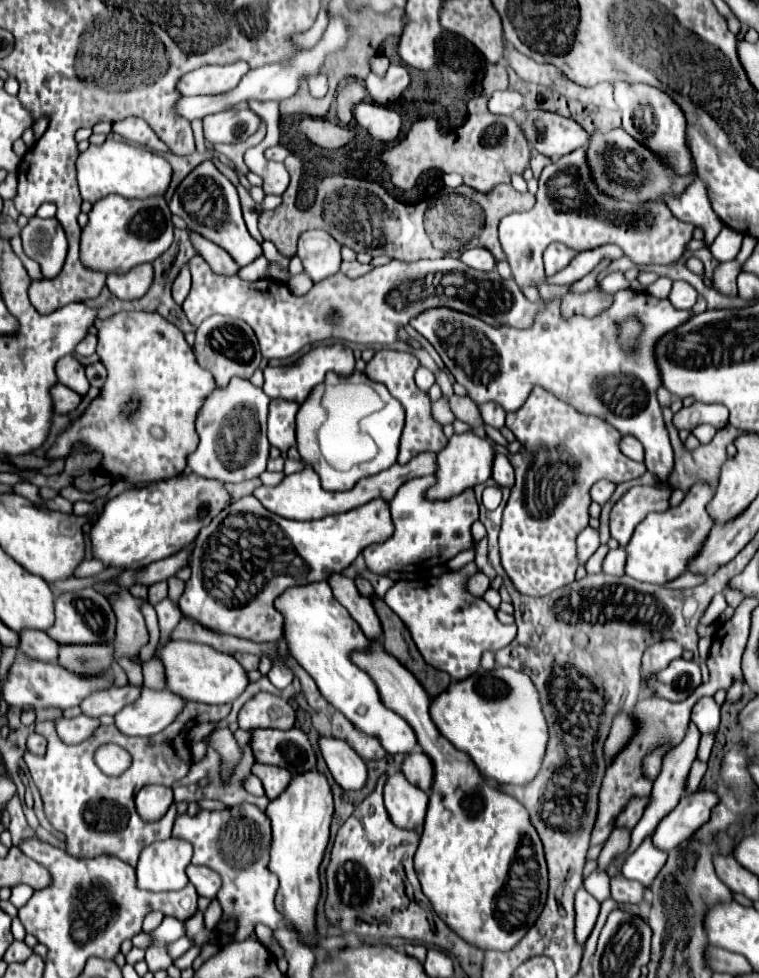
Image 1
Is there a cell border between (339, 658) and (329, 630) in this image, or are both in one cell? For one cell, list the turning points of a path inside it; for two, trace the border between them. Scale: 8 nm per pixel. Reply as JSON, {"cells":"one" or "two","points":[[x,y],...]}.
{"cells":"one","points":[[337,644]]}

